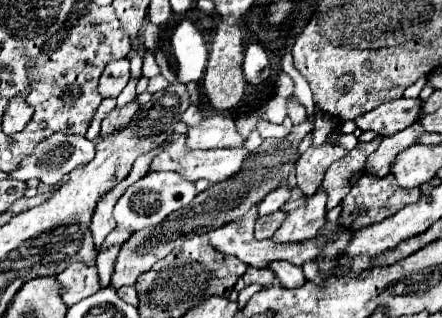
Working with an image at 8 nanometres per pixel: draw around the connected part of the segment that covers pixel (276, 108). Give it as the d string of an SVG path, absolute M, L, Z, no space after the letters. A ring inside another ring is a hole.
M274 96L268 104L268 108L264 110L264 120L272 122L272 124L282 124L286 118L286 100L280 96Z

